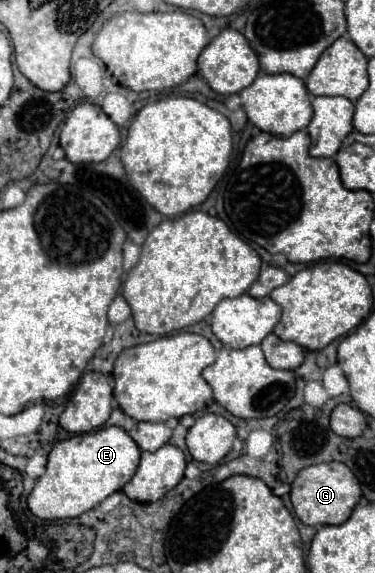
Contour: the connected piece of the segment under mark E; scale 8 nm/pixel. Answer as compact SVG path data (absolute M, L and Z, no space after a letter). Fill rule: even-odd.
M105 426L95 432L61 440L49 452L47 470L27 498L29 510L43 520L77 518L103 502L109 494L121 490L133 478L139 458L139 446L117 426Z

